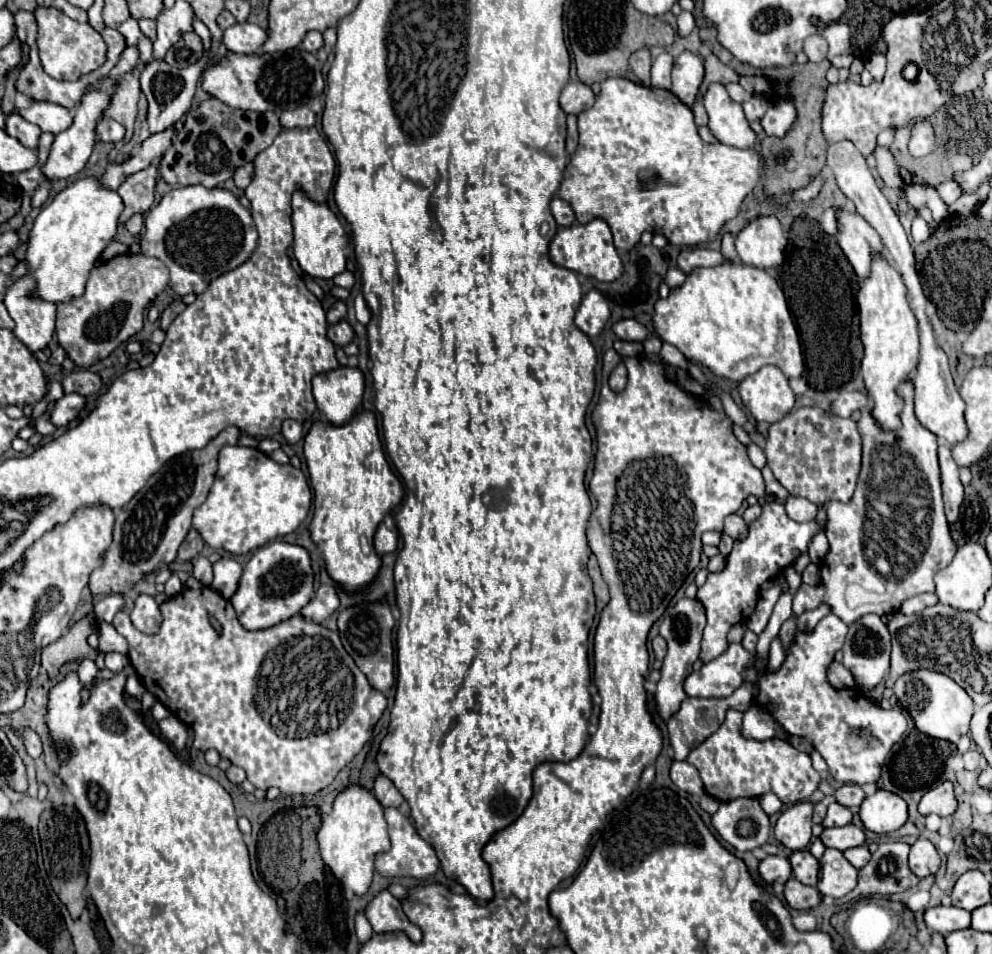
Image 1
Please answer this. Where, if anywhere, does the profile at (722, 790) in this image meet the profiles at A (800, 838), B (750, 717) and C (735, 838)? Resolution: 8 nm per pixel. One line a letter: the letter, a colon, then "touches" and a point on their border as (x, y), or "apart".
A: touches (800, 801)
B: touches (754, 737)
C: touches (739, 797)

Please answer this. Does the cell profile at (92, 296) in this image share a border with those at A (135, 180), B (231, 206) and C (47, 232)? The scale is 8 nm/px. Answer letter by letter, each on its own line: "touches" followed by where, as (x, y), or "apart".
A: apart
B: touches (163, 263)
C: touches (84, 285)

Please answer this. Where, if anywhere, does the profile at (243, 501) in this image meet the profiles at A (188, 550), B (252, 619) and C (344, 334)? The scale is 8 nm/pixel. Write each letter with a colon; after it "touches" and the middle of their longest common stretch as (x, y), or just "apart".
A: touches (200, 535)
B: touches (266, 543)
C: apart

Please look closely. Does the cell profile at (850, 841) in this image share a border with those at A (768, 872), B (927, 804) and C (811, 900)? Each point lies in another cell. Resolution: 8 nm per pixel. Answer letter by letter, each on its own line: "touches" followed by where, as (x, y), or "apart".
A: apart
B: apart
C: apart

